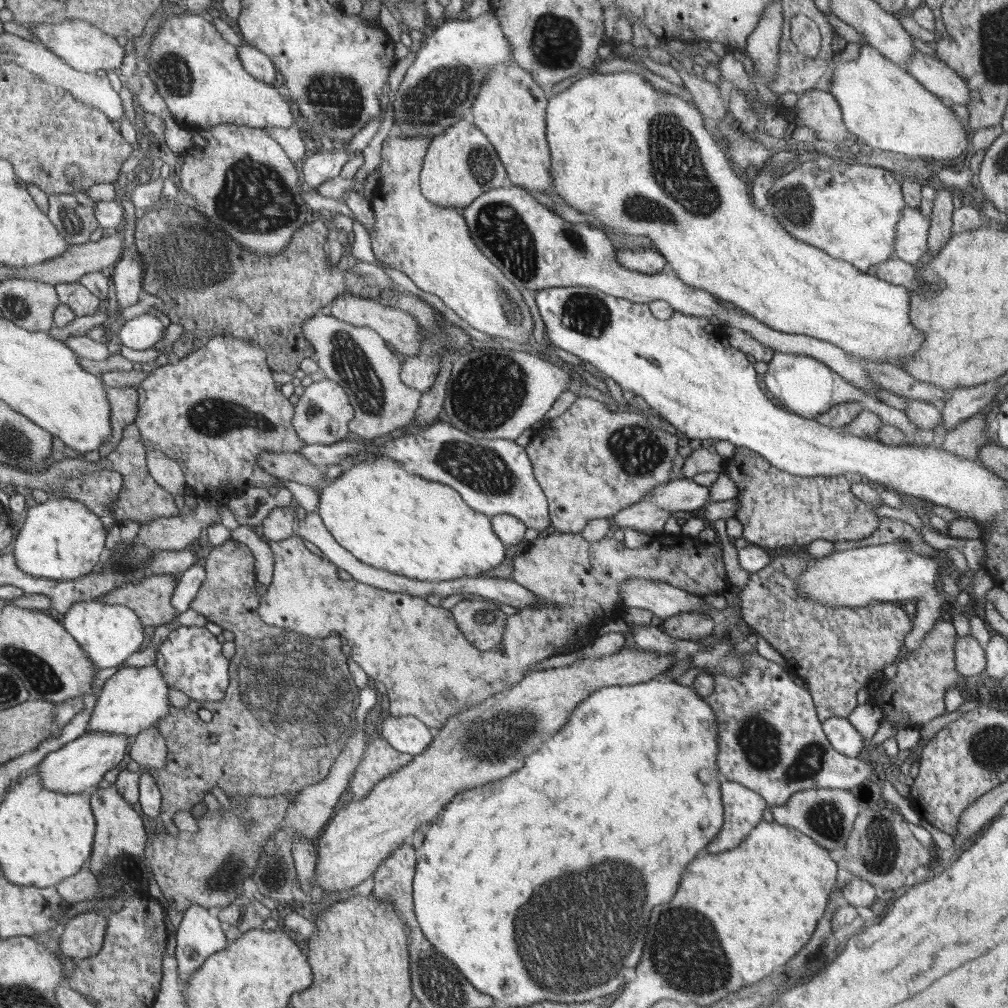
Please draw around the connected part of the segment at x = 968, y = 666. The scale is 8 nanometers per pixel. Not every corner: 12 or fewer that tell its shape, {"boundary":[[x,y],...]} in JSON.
{"boundary":[[957,635],[955,669],[975,678],[986,668],[985,649]]}

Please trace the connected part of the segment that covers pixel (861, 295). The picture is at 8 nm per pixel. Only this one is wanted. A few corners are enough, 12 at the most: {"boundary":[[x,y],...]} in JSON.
{"boundary":[[549,93],[553,190],[780,332],[901,366],[908,286],[755,207],[682,97]]}

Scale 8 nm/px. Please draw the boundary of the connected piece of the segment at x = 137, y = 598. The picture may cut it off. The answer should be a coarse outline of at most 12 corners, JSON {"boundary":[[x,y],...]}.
{"boundary":[[152,574],[96,599],[134,609],[141,623],[168,624],[174,575]]}

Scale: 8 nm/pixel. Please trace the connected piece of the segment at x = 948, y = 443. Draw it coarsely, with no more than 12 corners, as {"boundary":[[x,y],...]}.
{"boundary":[[986,410],[945,431],[934,443],[976,460],[986,445]]}

